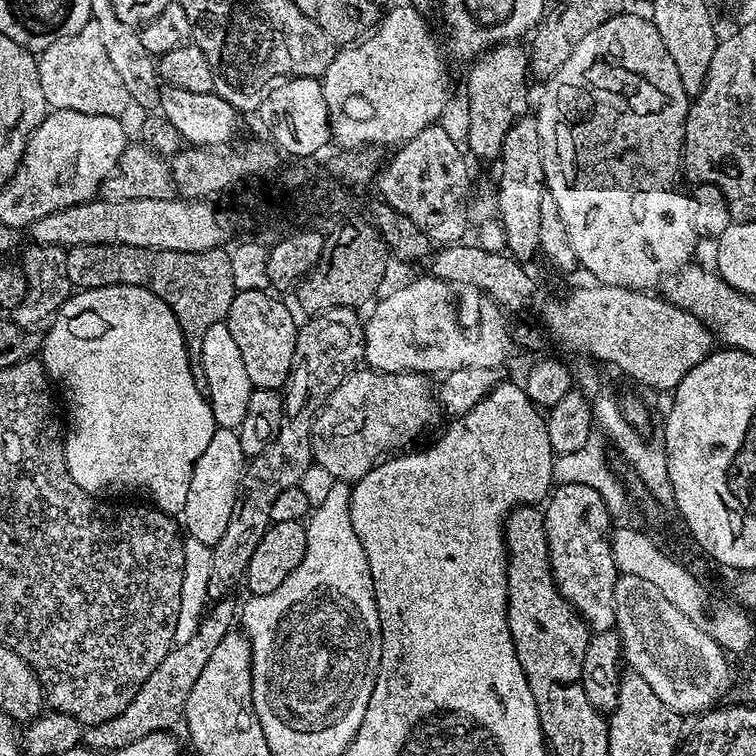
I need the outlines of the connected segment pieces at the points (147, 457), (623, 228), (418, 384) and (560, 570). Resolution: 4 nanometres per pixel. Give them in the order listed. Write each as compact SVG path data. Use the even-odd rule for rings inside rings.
M119 284L105 288L86 288L83 292L87 296L96 296L96 300L82 300L82 306L78 306L76 316L68 312L68 324L76 320L72 328L77 328L78 332L72 332L72 336L76 336L76 356L80 356L80 360L72 360L72 352L68 352L68 364L62 364L62 370L54 376L55 383L57 385L60 383L64 387L65 394L72 399L72 409L68 412L69 420L66 420L64 438L64 457L66 466L70 470L70 478L74 478L74 482L78 482L82 490L93 494L104 494L107 488L145 488L152 495L151 503L158 506L161 512L179 513L186 502L186 493L190 490L190 478L194 466L217 429L216 420L212 417L212 408L208 404L205 393L198 387L197 377L196 380L192 377L192 368L188 365L188 352L184 349L186 347L184 335L180 333L178 322L166 306L166 302L150 294L150 290L129 284Z
M621 14L610 18L610 22L602 22L598 30L586 34L578 46L574 46L574 54L543 85L544 97L540 100L540 112L536 116L540 131L540 149L542 150L542 170L547 195L554 198L558 206L558 214L562 214L562 222L566 222L566 230L570 234L570 242L576 251L576 259L581 269L592 275L597 284L609 284L618 288L632 288L635 292L656 290L660 280L680 271L693 259L692 251L696 248L698 237L694 225L690 223L689 197L678 189L672 188L676 180L676 171L682 168L684 151L684 120L688 116L690 98L682 90L682 78L678 78L678 68L674 66L674 58L670 58L670 50L662 42L656 25L651 19L640 16Z
M357 370L352 375L345 378L341 384L334 389L328 396L328 401L324 403L324 409L316 415L316 422L312 426L312 454L318 468L332 475L331 479L336 482L355 482L361 480L368 471L379 464L389 454L395 453L397 450L404 450L409 447L411 440L416 440L424 432L427 424L432 424L436 420L436 410L438 412L438 400L434 395L434 388L428 385L429 377L418 372L378 372L375 370Z
M561 483L559 487L547 497L548 508L543 509L553 581L593 633L613 631L616 626L614 586L620 572L610 539L613 527L608 513L610 505L592 486Z

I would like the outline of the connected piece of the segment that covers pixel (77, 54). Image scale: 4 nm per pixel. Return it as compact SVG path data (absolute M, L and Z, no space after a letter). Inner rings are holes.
M89 21L78 34L54 42L39 55L37 64L42 92L51 109L121 117L125 115L126 108L131 107L129 91L110 61L106 44L102 39L102 30L97 23Z

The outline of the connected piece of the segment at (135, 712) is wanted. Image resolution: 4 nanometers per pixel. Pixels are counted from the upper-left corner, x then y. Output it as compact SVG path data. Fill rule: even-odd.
M232 598L215 601L207 609L201 619L200 629L192 635L190 642L176 644L168 651L166 658L162 658L158 670L154 670L154 674L146 678L146 682L134 696L134 702L130 702L130 706L126 706L126 710L118 714L118 718L110 718L106 722L95 725L87 733L87 747L93 750L99 748L111 750L130 746L138 742L138 738L146 738L146 734L168 732L176 723L181 723L184 707L190 698L190 690L194 690L194 682L198 682L198 674L202 674L206 662L210 662L210 654L214 654L214 646L218 646L218 642L222 642L222 638L226 638L226 634L233 631L235 624L232 623L235 620L237 623L238 604L235 604Z

